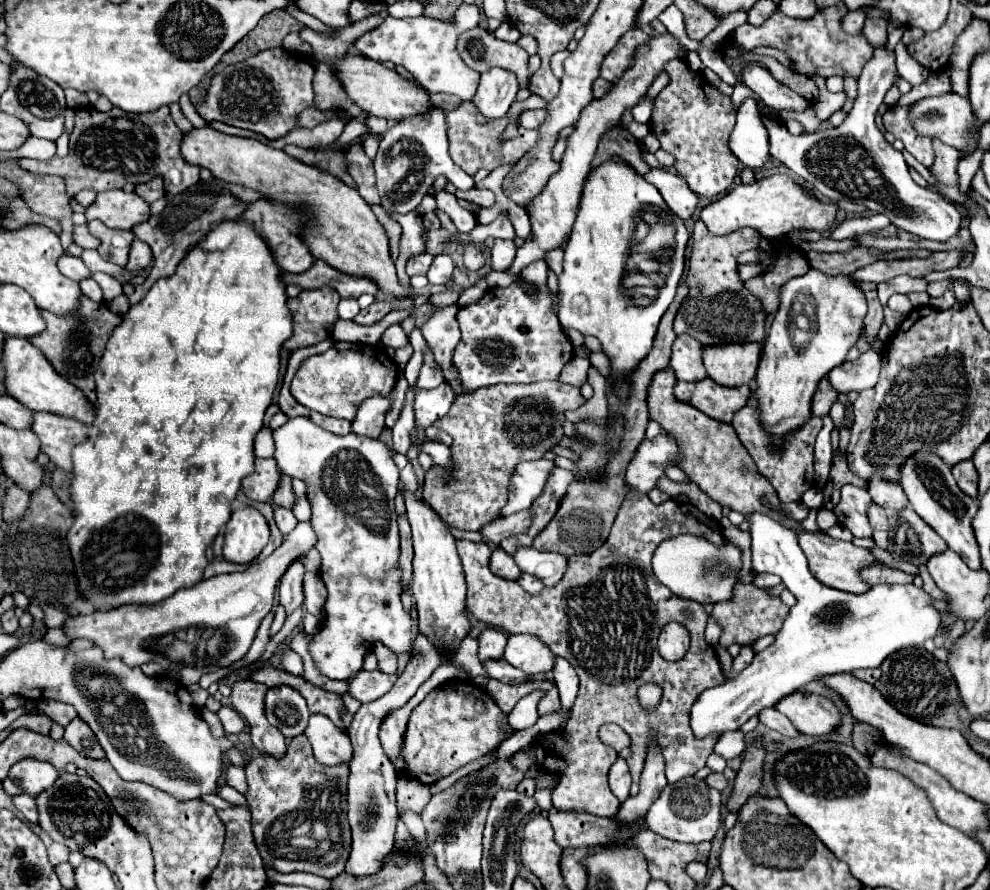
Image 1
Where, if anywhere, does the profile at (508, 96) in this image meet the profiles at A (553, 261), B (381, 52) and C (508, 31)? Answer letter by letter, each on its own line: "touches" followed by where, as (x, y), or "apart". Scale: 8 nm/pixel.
A: apart
B: touches (477, 87)
C: apart

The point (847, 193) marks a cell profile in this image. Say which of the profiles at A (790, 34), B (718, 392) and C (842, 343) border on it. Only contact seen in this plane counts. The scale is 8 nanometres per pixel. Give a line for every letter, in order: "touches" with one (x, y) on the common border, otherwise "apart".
A: touches (863, 67)
B: apart
C: apart

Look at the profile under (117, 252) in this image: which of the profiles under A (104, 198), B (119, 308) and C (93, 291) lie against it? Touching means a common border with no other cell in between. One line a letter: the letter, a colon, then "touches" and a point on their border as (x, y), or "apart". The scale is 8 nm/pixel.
A: touches (109, 226)
B: apart
C: apart

